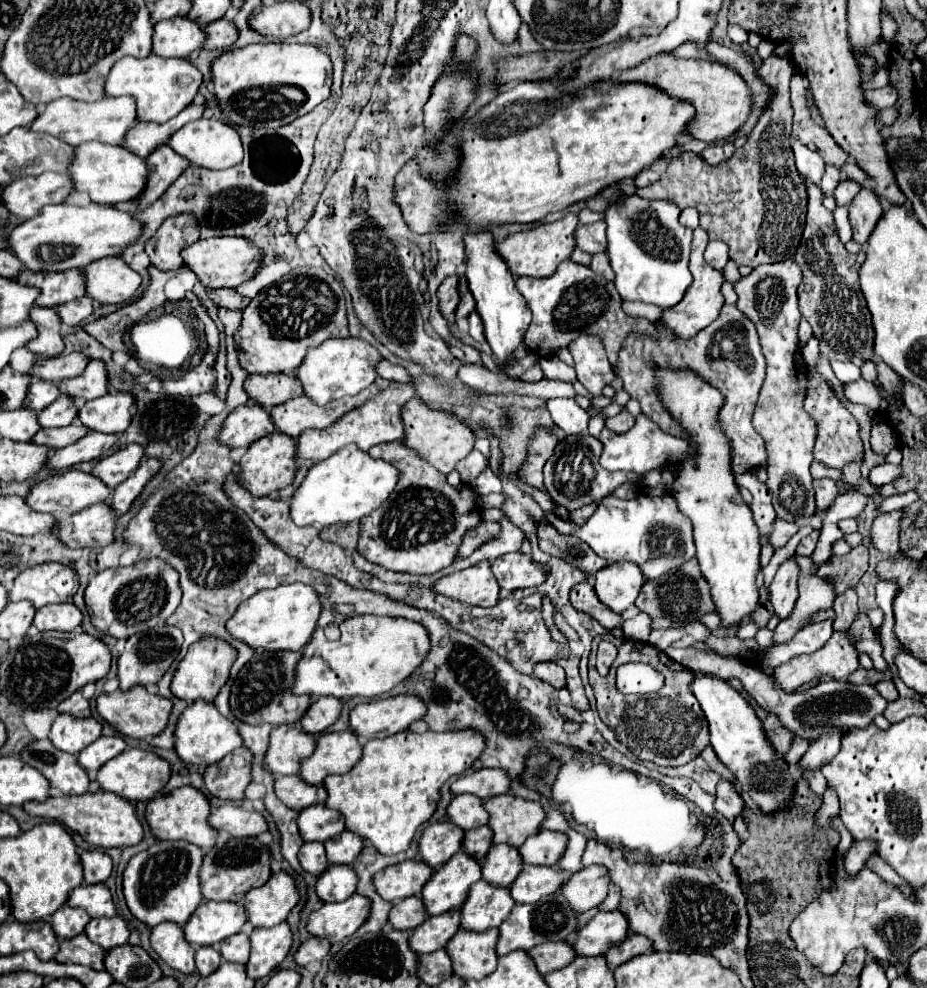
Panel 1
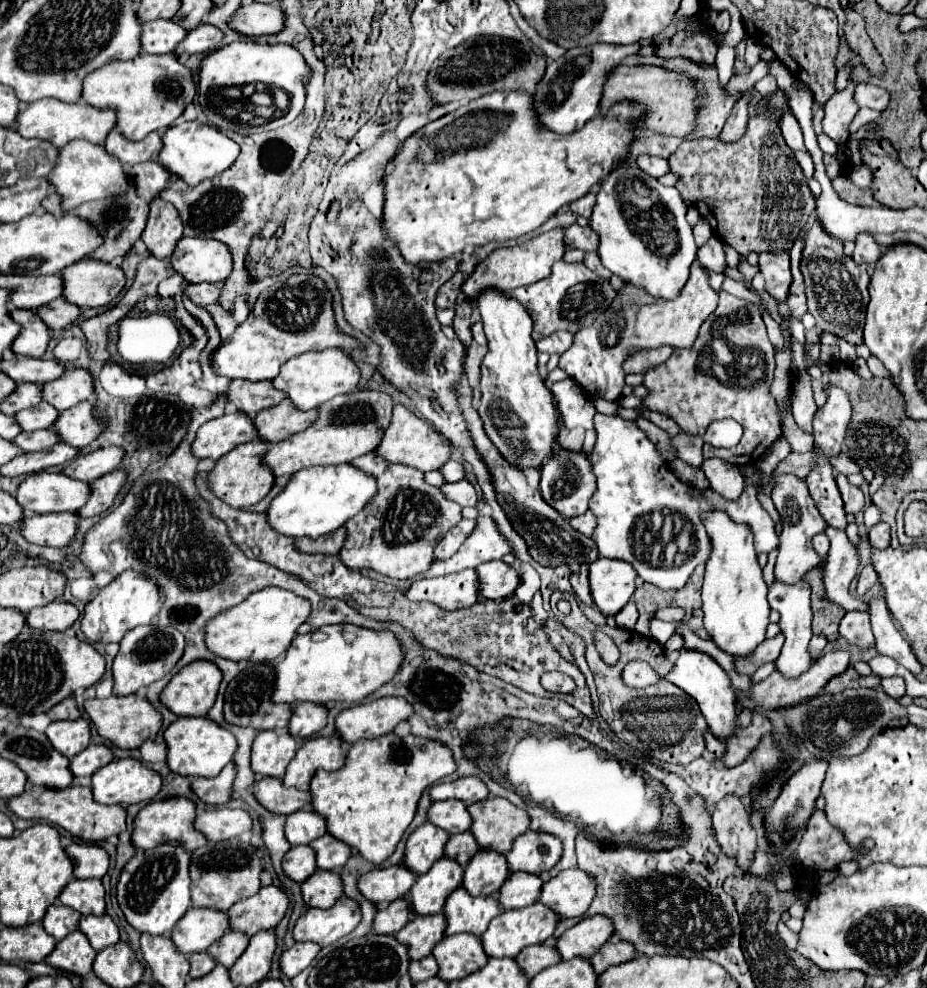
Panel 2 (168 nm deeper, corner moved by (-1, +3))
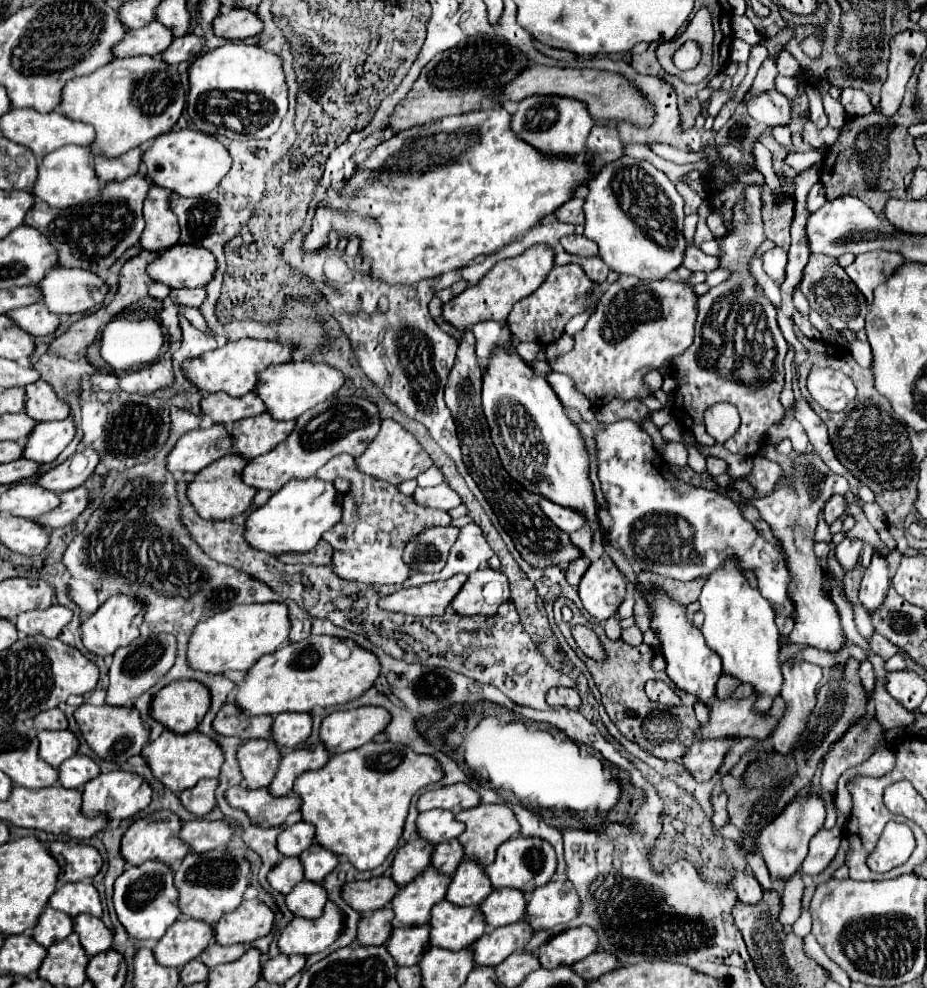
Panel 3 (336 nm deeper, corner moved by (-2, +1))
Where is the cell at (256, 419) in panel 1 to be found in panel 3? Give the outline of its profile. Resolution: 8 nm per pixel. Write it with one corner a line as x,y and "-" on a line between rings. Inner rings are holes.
214,423
182,435
168,455
166,469
170,473
198,473
206,465
228,455
232,449
234,439
226,425

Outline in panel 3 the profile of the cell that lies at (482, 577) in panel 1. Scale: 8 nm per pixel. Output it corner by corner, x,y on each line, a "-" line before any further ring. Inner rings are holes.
460,573
446,581
400,589
382,597
380,607
406,615
442,615
454,601
454,597
460,593
466,579
468,577

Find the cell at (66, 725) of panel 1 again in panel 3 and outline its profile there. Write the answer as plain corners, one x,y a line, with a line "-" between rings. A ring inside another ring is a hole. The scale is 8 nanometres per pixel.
66,729
66,731
40,731
40,757
48,761
52,767
60,767
62,761
76,755
80,741
78,737

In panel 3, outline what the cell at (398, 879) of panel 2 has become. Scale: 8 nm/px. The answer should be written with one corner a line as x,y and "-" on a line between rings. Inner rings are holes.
372,877
368,881
352,881
342,887
344,901
354,907
358,913
370,913
382,907
388,907
400,887
392,877

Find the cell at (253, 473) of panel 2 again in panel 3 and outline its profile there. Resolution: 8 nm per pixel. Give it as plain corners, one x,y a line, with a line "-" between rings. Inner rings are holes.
230,453
208,467
204,467
188,485
188,499
196,507
198,515
206,519
232,519
242,515
254,501
256,489
242,481
242,471
246,467
246,459
238,453

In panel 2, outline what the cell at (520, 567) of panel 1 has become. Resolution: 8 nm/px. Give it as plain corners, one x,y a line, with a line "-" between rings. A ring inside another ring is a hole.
489,561
475,569
479,577
479,597
501,601
519,587
519,577
513,567
503,561

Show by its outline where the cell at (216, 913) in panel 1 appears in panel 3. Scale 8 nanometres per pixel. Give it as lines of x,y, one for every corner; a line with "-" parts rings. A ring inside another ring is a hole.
182,917
158,941
158,945
154,947
154,955
160,965
180,969
188,961
196,959
212,939
214,927
210,923

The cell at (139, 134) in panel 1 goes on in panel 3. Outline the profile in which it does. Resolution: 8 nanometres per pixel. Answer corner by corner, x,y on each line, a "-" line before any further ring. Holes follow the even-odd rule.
138,147
138,149
130,149
130,153
124,153
122,157
104,157
104,155
96,155
94,157
94,169
98,171
98,177
100,181
108,183
108,181
114,181
114,179
126,179
134,173
140,171
140,165
142,165
142,155
144,151

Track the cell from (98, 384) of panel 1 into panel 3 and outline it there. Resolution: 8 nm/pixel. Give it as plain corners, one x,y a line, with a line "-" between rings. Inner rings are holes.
44,379
26,385
26,413
36,421
58,421
70,415
70,405
60,399

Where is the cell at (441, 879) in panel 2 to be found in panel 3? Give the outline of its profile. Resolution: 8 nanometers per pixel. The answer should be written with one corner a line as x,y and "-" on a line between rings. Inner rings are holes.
428,867
412,883
398,891
392,899
392,909
396,913
394,927
424,925
430,921
430,909
446,897
450,877
440,875
434,867

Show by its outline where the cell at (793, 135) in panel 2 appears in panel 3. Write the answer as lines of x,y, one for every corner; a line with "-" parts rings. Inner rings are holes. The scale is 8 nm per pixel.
770,89
770,93
748,101
748,115
768,127
784,127
790,123
790,101
776,89

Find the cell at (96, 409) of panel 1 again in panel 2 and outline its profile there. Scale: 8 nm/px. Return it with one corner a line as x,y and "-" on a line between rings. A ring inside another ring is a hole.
89,401
79,403
67,411
61,411
53,423
53,431
59,433
63,443
71,447
85,447
105,431
105,421
93,417
93,405

